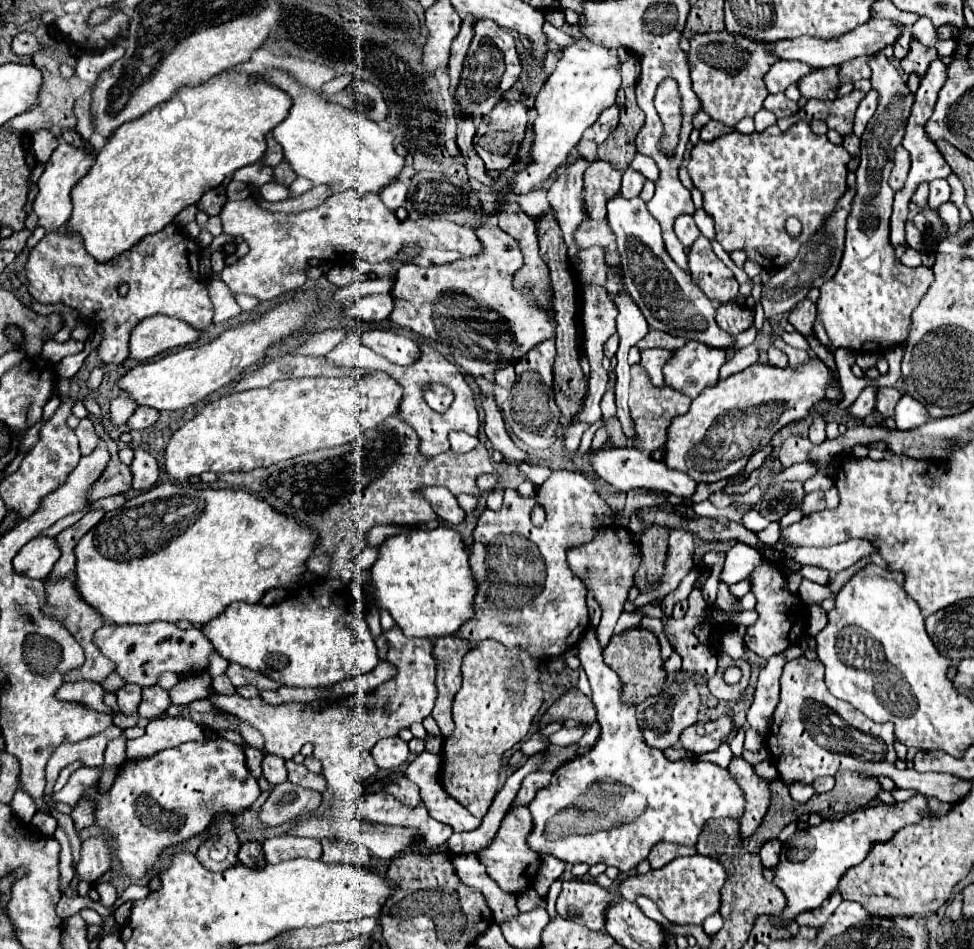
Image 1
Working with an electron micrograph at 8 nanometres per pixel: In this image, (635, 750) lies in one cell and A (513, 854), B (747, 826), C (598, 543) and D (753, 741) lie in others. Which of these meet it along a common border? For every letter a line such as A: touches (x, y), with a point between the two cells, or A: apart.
A: touches (530, 832)
B: touches (740, 789)
C: touches (598, 639)
D: apart

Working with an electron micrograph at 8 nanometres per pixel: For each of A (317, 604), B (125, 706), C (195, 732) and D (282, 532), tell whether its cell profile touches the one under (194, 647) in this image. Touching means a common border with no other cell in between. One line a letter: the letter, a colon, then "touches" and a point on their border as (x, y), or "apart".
A: touches (209, 640)
B: touches (135, 684)
C: apart
D: touches (140, 623)

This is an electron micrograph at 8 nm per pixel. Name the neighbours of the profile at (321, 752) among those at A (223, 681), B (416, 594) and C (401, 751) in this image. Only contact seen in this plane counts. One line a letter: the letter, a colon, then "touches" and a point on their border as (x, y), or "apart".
A: touches (220, 692)
B: touches (408, 636)
C: touches (381, 739)

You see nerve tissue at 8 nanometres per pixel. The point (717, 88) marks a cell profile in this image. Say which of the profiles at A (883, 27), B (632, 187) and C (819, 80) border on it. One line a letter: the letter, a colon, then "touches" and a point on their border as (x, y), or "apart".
A: touches (770, 52)
B: apart
C: apart

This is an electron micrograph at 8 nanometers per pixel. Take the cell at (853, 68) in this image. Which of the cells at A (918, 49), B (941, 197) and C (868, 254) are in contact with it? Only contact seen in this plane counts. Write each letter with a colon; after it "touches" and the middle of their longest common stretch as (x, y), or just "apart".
A: apart
B: apart
C: touches (870, 67)

